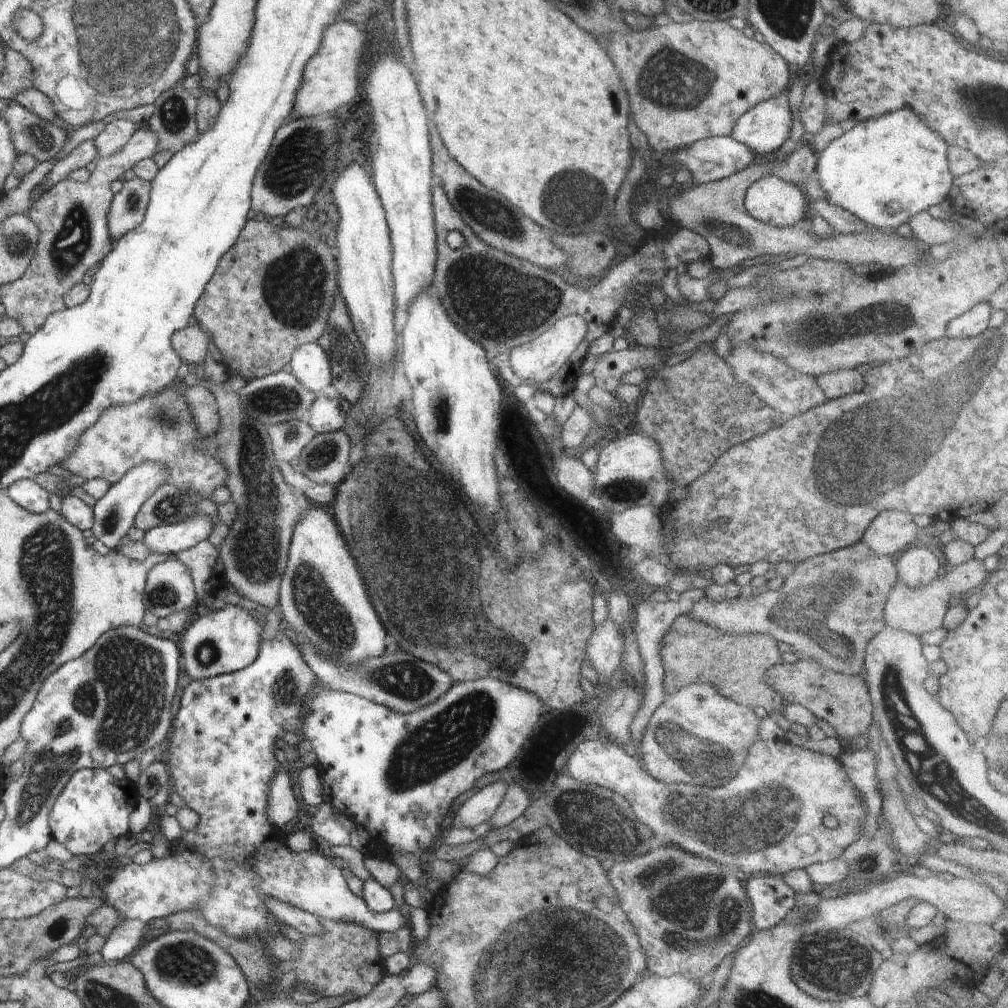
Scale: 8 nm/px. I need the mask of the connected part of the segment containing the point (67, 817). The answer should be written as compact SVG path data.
M106 769L73 772L49 816L54 839L60 844L64 843L73 855L90 857L102 850L109 840L124 836L128 832L128 812L136 808L140 797L128 781L125 780L125 783L130 787L128 792L118 786L118 779Z

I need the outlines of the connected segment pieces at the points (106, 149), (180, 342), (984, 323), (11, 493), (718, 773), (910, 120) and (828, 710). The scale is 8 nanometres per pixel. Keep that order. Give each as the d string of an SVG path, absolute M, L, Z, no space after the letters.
M118 119L105 126L104 130L93 140L97 148L97 158L109 157L117 152L130 140L137 129L135 122Z
M191 325L175 332L171 343L182 363L187 363L194 370L202 370L209 339L198 325Z
M989 301L978 302L948 322L945 336L950 338L972 338L988 329L988 320L994 310Z
M18 480L12 486L8 486L8 496L16 504L22 506L31 513L43 513L50 509L48 490L44 490L39 483L34 480Z
M700 683L682 687L679 691L666 695L663 703L656 711L656 714L653 714L650 717L645 731L641 736L642 745L639 747L638 751L643 757L643 766L654 778L656 778L656 780L672 784L676 783L694 786L720 787L726 785L737 775L737 772L743 765L745 756L748 754L748 749L751 747L751 744L756 741L756 736L758 736L758 717L754 714L752 708L738 704L737 702L722 696L712 685L709 685L708 683Z
M910 108L894 110L878 118L856 122L856 126L818 153L812 184L819 197L838 210L842 208L854 214L868 226L884 231L904 230L912 216L946 203L954 180L948 167L947 150L944 138L928 128Z
M808 659L781 663L764 674L764 684L780 693L784 700L807 707L818 719L828 721L840 732L842 739L868 732L872 724L873 708L864 675L845 675L822 666L817 660Z

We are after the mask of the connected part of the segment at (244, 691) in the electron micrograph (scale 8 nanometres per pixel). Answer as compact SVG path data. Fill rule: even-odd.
M278 634L273 640L260 640L258 658L256 658L250 666L246 666L246 668L242 668L242 670L236 672L224 673L218 676L192 681L184 688L180 701L180 708L176 717L173 718L173 734L172 739L170 740L170 747L166 754L163 755L162 760L165 761L168 766L172 789L181 796L184 802L186 802L186 807L190 807L199 814L199 821L194 830L183 832L183 835L179 838L177 847L173 851L170 846L171 853L168 856L159 859L154 858L150 860L149 863L145 864L136 864L133 861L124 865L115 863L114 874L107 878L103 889L97 889L102 895L103 904L116 909L116 912L119 912L119 916L121 917L121 921L117 924L117 927L111 934L107 936L106 942L102 947L101 954L105 961L129 959L131 956L130 954L134 952L134 948L140 944L140 940L142 940L142 936L144 936L145 929L150 920L156 920L156 918L166 919L168 915L180 911L198 911L201 916L208 921L208 924L227 932L230 936L237 939L256 937L258 940L261 940L263 935L283 936L282 928L284 928L285 924L280 922L271 913L271 910L265 903L267 899L276 899L280 903L286 903L290 906L305 910L306 912L317 916L320 920L328 919L343 923L356 923L377 930L386 930L389 933L396 932L405 926L405 919L402 917L400 911L392 909L387 913L374 913L373 910L368 908L368 905L364 902L362 897L354 895L352 891L348 889L341 867L334 865L331 858L325 857L321 853L321 847L308 852L292 851L286 845L284 840L279 838L279 833L275 831L275 827L267 822L267 814L265 813L265 810L268 806L268 785L279 768L279 762L274 756L274 750L276 748L274 744L276 744L278 738L282 739L282 736L284 736L286 732L294 732L298 734L298 730L303 726L303 711L305 710L304 704L306 704L304 699L310 692L312 692L312 688L314 688L314 684L316 684L316 677L314 671L303 659L300 649L295 644L292 644L292 641L288 636Z

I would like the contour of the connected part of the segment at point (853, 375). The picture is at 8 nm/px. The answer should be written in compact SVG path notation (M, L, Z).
M853 369L824 373L815 379L828 400L850 396L852 393L859 393L864 388L860 372Z

